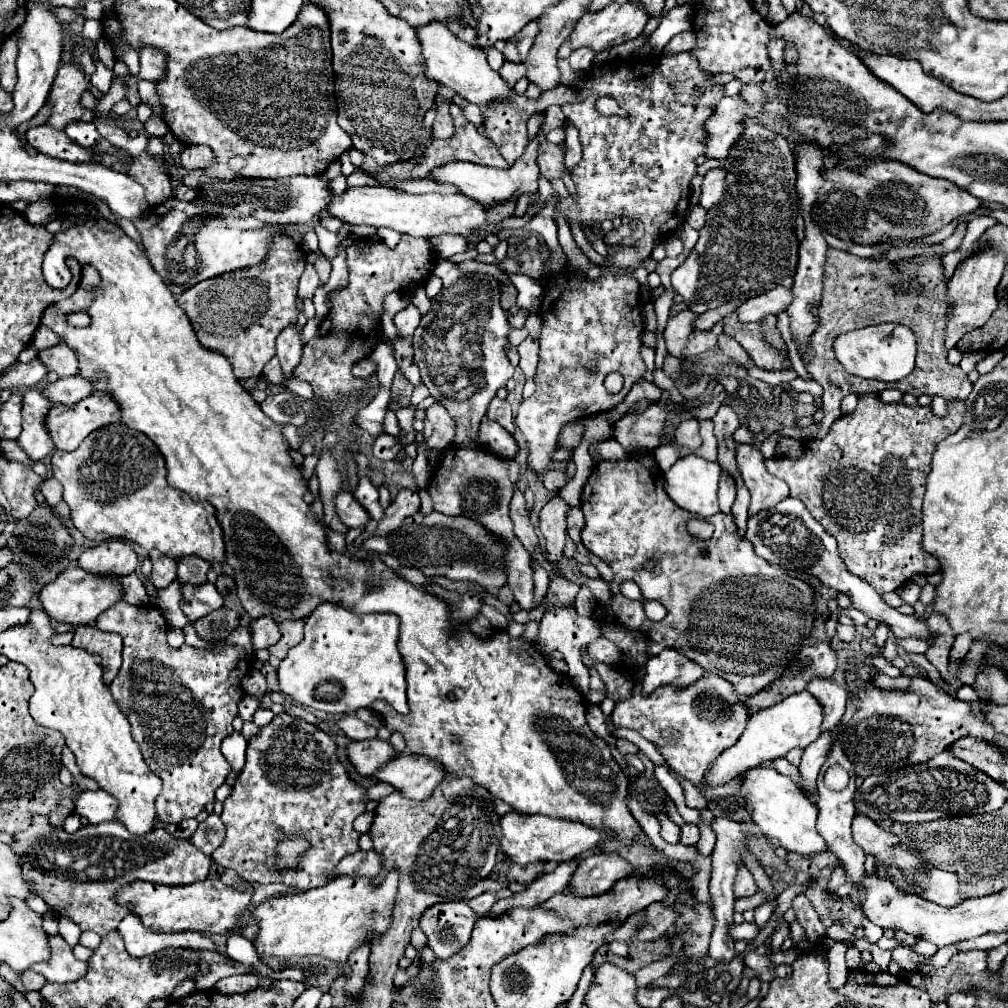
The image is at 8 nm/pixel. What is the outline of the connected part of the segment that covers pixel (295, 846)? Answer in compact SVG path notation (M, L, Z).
M289 839L289 841L281 841L281 845L277 847L279 853L279 865L281 867L295 867L301 853L305 851L305 839Z

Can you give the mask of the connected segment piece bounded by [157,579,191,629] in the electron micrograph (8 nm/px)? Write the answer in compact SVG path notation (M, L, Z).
M175 579L169 587L159 591L159 605L157 607L161 609L161 613L165 615L165 619L169 621L171 627L183 629L183 627L191 625L191 621L183 615L183 611L179 609L179 603L181 603L181 583Z

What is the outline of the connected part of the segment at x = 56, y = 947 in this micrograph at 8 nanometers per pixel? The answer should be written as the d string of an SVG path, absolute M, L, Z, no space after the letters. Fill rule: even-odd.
M49 937L51 943L51 959L47 963L33 965L33 971L41 973L47 981L53 983L73 983L81 977L85 977L89 963L77 961L73 955L73 949L67 945L63 937Z

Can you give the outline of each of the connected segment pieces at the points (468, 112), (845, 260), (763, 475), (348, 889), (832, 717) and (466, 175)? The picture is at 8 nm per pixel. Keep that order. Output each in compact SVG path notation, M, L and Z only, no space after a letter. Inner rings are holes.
M453 97L453 103L457 103L459 107L463 105L463 113L465 113L465 117L467 117L467 121L471 121L479 131L483 131L485 127L483 127L483 113L481 113L481 109L477 107L477 105L473 105L473 103L469 103L469 101L465 101L463 97Z
M829 247L823 277L823 299L817 313L819 325L813 335L809 335L805 351L799 351L807 373L823 387L825 417L821 421L821 431L815 435L815 439L821 439L831 423L839 419L839 401L849 393L881 393L883 389L899 389L901 393L911 393L915 397L941 395L947 401L967 401L973 385L967 379L967 373L961 371L961 367L955 367L947 361L947 349L943 345L949 313L949 303L945 301L945 297L947 279L943 275L943 255L921 255L893 263L889 259L857 257L847 251ZM883 321L901 323L915 333L919 353L911 375L891 385L861 379L843 371L843 367L835 367L833 343L839 333Z
M737 445L735 449L737 467L745 487L751 493L749 513L759 513L763 509L773 509L779 501L789 497L789 487L785 481L773 477L763 463L763 455L751 445Z
M391 869L379 885L375 885L369 877L339 875L323 887L267 899L251 913L259 921L259 933L253 945L257 953L281 959L319 955L337 967L343 967L347 975L351 973L349 953L357 951L357 947L373 945L373 941L389 929L397 881L397 869Z
M813 677L809 681L807 691L819 699L825 711L823 719L823 731L831 731L845 713L845 701L847 701L847 689L841 687L833 677Z
M551 105L547 111L545 111L545 121L541 125L541 131L537 133L537 137L527 145L527 151L523 153L523 157L511 167L511 169L493 169L493 167L487 167L487 165L477 165L477 163L463 163L463 161L453 161L449 165L441 165L437 169L433 169L429 173L429 179L435 181L435 183L449 183L449 185L455 185L463 195L469 195L469 197L477 197L477 201L481 203L487 203L487 205L495 205L495 203L501 203L505 199L509 199L515 191L521 191L521 193L533 193L537 191L537 181L539 181L539 169L537 169L537 149L539 149L539 143L541 139L545 139L545 135L555 129L555 127L561 127L565 123L565 115L561 111L559 105Z

